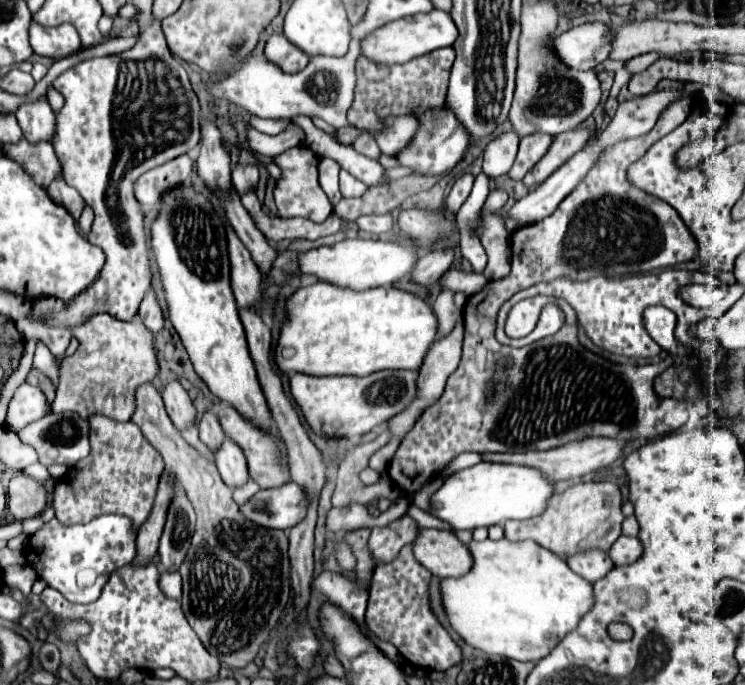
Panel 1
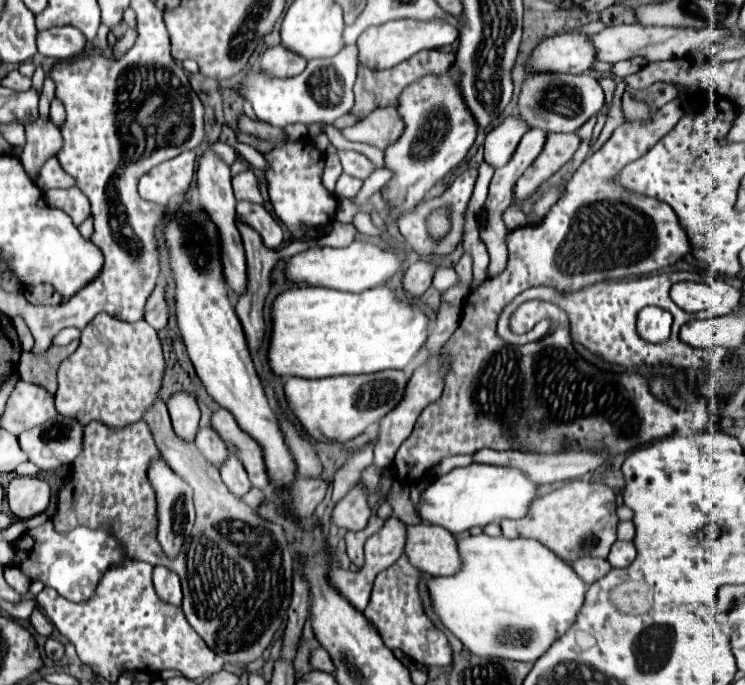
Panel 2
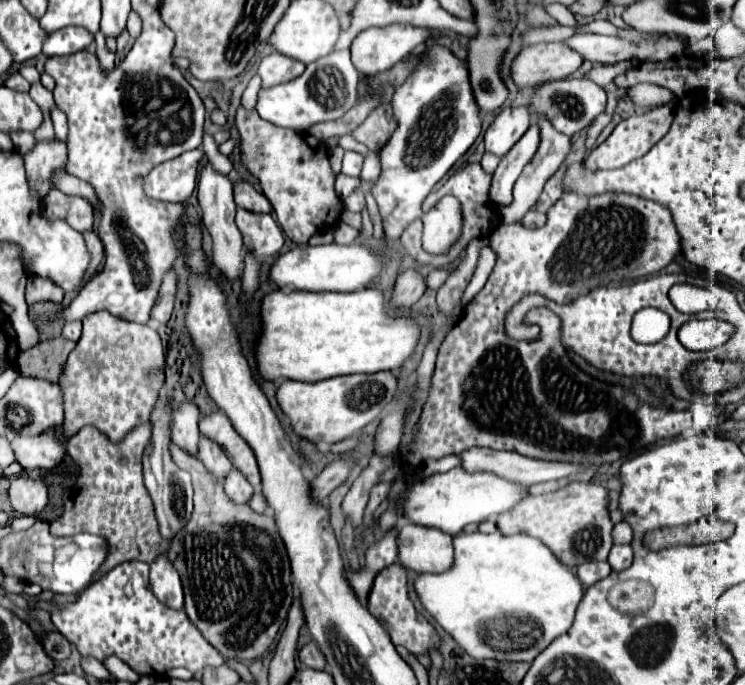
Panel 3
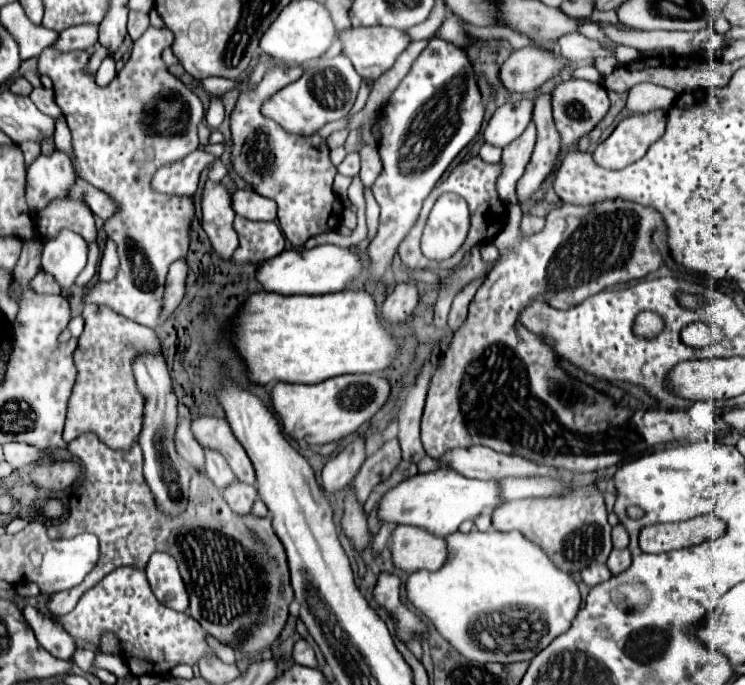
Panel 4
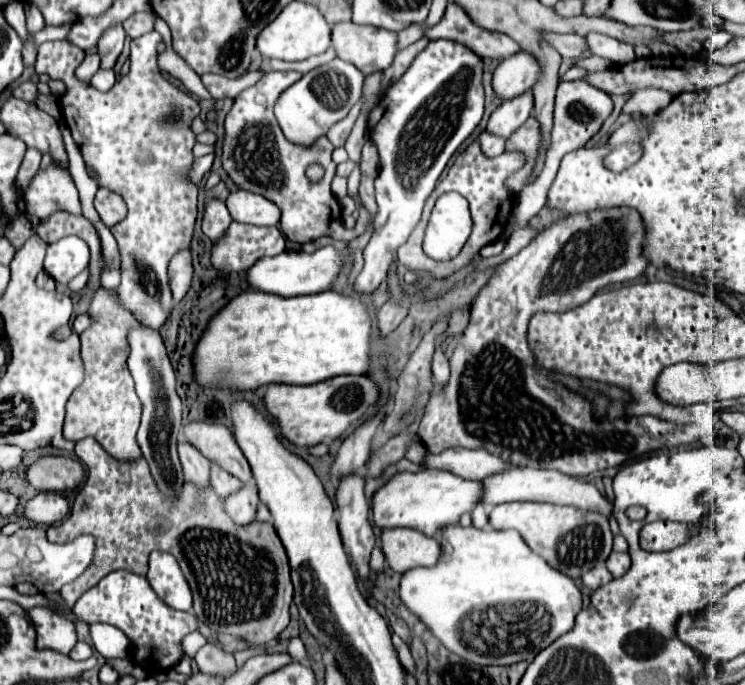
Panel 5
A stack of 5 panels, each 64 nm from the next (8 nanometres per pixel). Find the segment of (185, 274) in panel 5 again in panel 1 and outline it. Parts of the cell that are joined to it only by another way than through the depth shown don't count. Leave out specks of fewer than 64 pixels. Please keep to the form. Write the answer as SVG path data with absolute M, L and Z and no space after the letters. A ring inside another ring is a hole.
M152 290L144 296L144 300L142 300L140 308L138 308L138 316L140 316L140 320L144 322L144 326L152 334L156 334L164 326L164 316L162 316L162 310L160 310L158 300L156 300L156 296L154 296Z

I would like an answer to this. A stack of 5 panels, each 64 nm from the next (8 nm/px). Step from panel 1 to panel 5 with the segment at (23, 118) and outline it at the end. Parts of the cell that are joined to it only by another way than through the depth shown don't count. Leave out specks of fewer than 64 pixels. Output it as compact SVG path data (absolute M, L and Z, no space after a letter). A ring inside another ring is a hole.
M54 160L46 168L38 168L24 192L24 202L28 214L38 218L48 218L56 210L66 210L72 214L82 212L78 190L70 172L66 166L56 164Z

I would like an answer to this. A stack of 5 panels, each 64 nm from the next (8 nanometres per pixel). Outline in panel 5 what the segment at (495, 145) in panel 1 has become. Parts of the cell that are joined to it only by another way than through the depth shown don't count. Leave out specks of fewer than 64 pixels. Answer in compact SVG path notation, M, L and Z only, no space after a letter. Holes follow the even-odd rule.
M526 92L522 96L512 98L512 100L504 100L492 112L486 130L490 134L506 140L508 136L512 136L512 132L516 132L516 128L520 128L520 124L524 124L528 120L528 116L532 114L532 108L534 108L532 92Z

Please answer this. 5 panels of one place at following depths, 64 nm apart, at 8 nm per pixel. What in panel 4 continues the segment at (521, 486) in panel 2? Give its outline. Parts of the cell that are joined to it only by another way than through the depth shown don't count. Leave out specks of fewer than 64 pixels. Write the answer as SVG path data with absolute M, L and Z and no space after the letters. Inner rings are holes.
M442 468L428 474L416 474L406 478L390 492L384 494L378 506L378 516L382 522L394 524L410 524L420 526L436 536L448 536L458 530L458 526L466 520L474 520L482 512L494 512L504 498L500 496L500 484L494 480L472 480L460 476L460 472L452 468Z

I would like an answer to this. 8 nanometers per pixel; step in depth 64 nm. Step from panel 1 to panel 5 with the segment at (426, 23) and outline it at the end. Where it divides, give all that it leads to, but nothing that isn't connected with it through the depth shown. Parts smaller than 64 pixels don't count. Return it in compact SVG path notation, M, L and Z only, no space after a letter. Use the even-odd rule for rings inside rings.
M342 22L332 28L332 46L338 58L360 68L364 76L370 76L384 72L392 64L398 52L398 34L384 28Z

